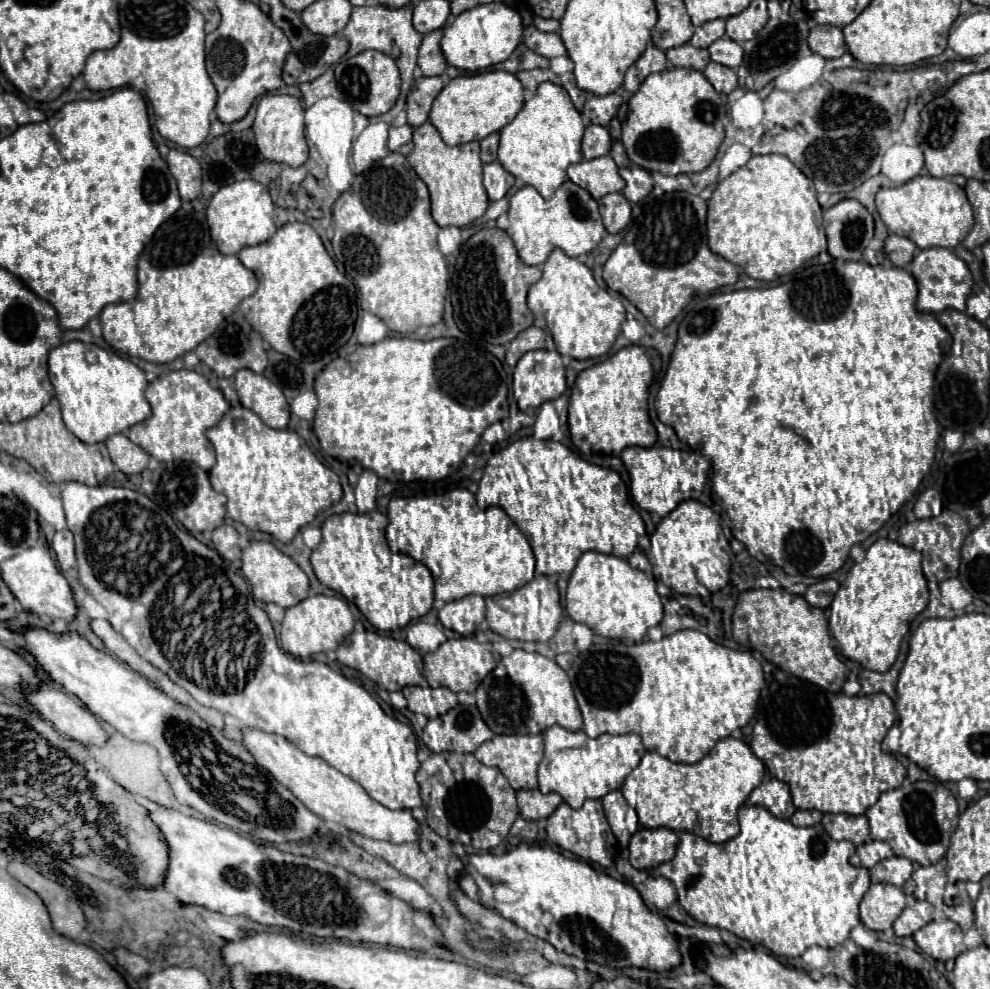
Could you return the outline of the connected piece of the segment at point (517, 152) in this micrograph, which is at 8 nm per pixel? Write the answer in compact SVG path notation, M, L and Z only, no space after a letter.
M543 82L535 96L525 102L521 112L501 128L499 142L499 162L515 178L533 186L543 198L551 198L553 192L565 182L567 166L583 160L581 138L585 126L581 114L569 102L569 94L561 86Z

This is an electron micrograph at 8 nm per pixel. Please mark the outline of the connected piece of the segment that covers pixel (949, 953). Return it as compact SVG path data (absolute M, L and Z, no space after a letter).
M947 918L925 924L921 930L913 934L913 940L917 942L923 954L935 960L957 958L961 952L967 950L967 946L963 944L961 928Z

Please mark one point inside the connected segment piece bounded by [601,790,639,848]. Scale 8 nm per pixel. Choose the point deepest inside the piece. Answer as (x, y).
(623, 819)

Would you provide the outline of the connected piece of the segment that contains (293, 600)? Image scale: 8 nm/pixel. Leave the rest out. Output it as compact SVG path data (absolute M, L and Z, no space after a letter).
M251 542L243 550L243 566L241 572L249 580L253 588L253 596L261 602L273 602L283 608L295 606L297 602L309 596L309 578L307 574L281 550L277 550L271 542Z

